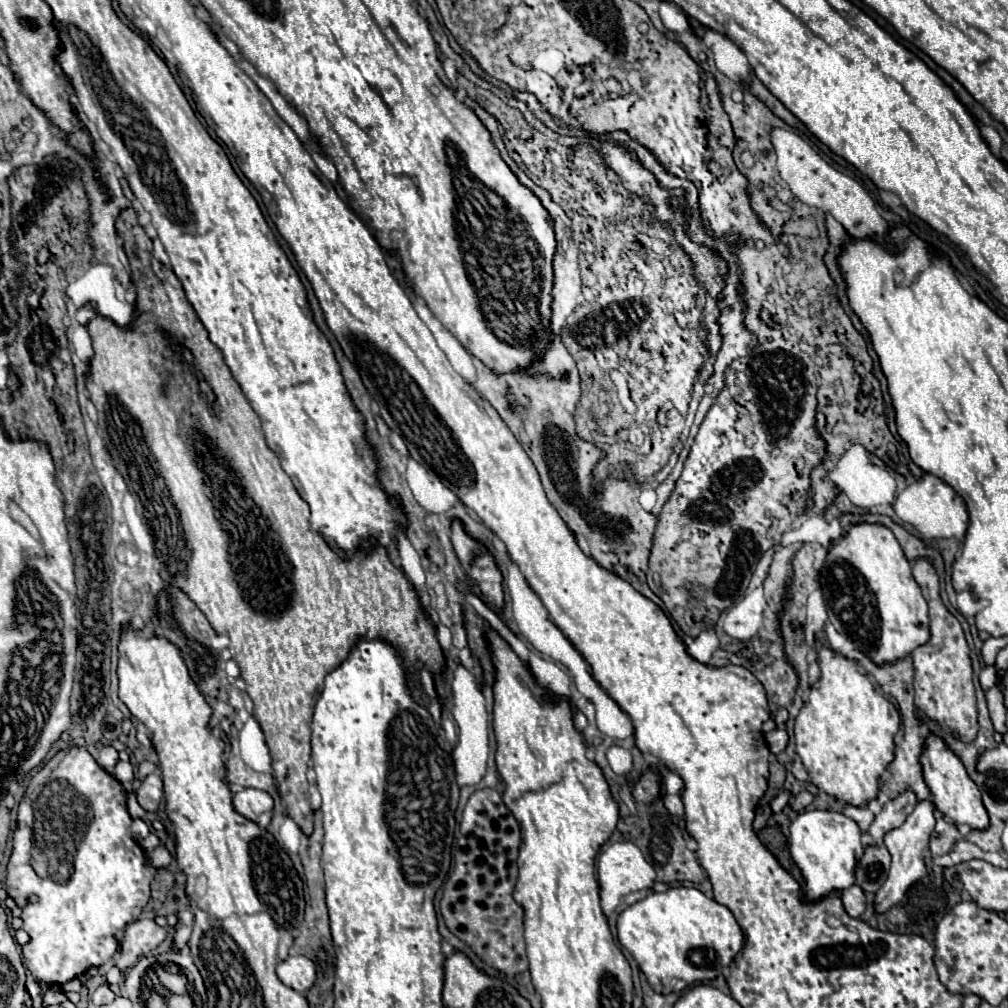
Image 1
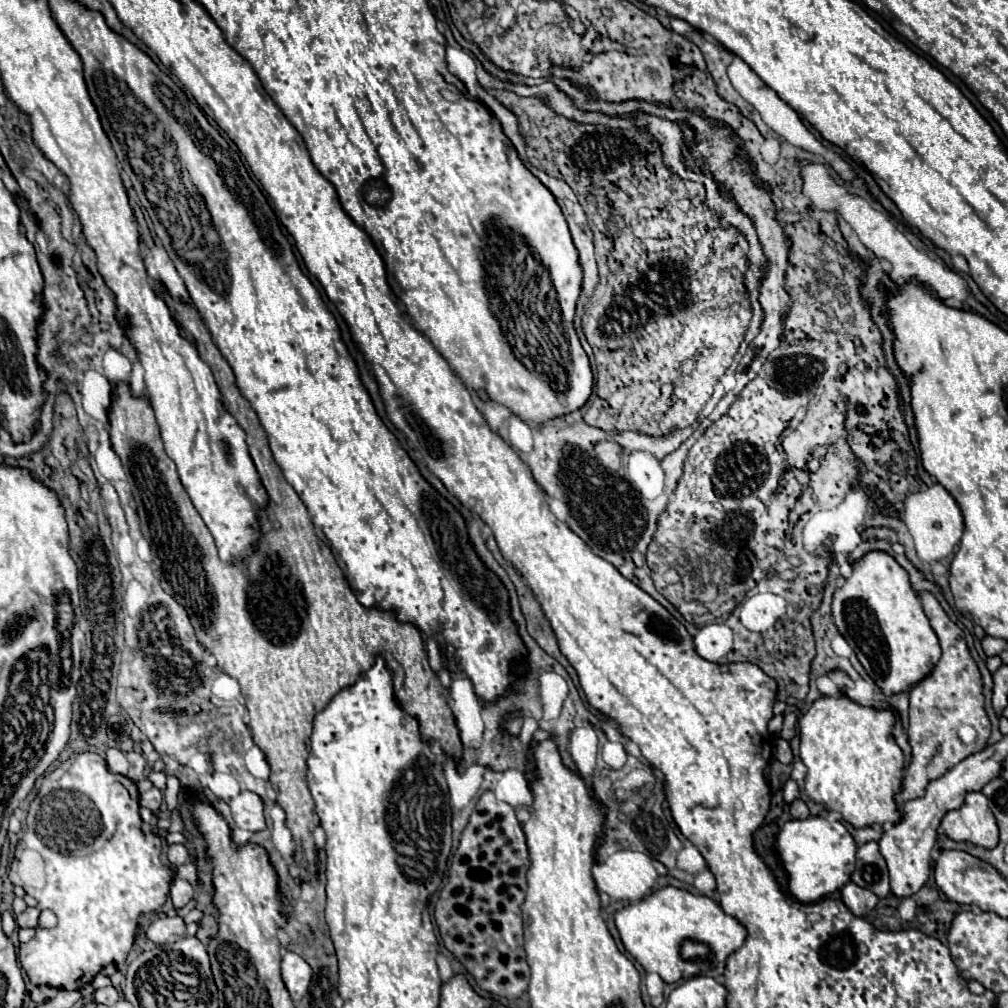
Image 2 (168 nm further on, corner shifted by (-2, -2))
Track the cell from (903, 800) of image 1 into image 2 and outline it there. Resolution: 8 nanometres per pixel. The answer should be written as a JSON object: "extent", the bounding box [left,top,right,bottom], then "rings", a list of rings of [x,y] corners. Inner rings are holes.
{"extent":[894,592,990,810],"rings":[[[920,592],[920,602],[930,620],[930,626],[934,628],[934,632],[940,640],[942,656],[936,662],[936,666],[932,668],[932,672],[910,688],[908,738],[910,738],[910,746],[912,746],[912,762],[910,762],[908,770],[904,772],[902,790],[894,796],[898,810],[908,800],[922,798],[930,780],[940,778],[946,770],[954,768],[966,756],[986,748],[986,740],[990,736],[990,720],[984,712],[982,678],[980,678],[974,658],[968,652],[962,630],[946,616],[944,608],[930,592]],[[962,724],[970,724],[976,728],[976,732],[978,732],[976,744],[970,744],[970,746],[962,744],[962,740],[958,738],[958,728]]]}

